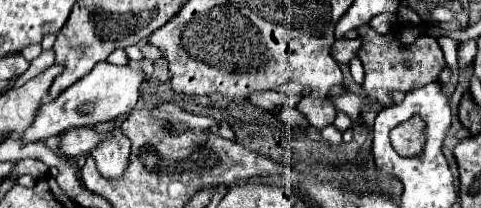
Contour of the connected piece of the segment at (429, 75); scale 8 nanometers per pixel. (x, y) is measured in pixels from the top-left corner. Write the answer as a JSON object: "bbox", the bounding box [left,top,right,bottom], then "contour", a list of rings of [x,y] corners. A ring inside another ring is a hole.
{"bbox":[358,23,446,107],"contour":[[[394,23],[392,29],[386,35],[380,35],[378,31],[374,31],[370,25],[362,25],[358,31],[358,39],[362,39],[362,45],[358,49],[358,59],[364,65],[364,93],[372,99],[376,99],[378,103],[382,103],[384,107],[392,107],[394,101],[390,97],[392,91],[410,91],[416,89],[420,85],[438,81],[442,69],[446,67],[444,61],[444,53],[438,45],[438,41],[434,37],[428,35],[420,35],[414,43],[406,45],[400,41],[400,33],[402,29],[406,29],[400,23]]]}

